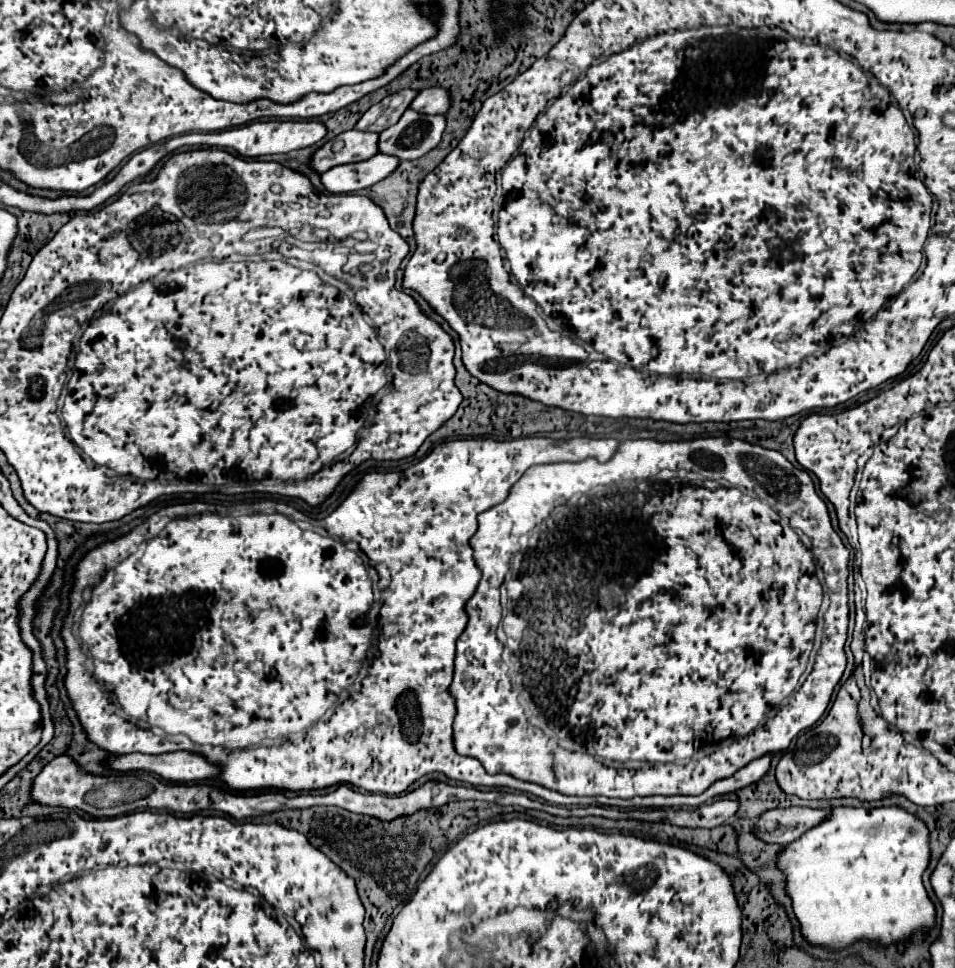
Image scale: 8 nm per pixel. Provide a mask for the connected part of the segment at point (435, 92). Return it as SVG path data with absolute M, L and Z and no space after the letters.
M429 87L417 93L409 109L423 111L427 115L435 115L435 113L445 113L449 105L451 105L451 97L443 87Z

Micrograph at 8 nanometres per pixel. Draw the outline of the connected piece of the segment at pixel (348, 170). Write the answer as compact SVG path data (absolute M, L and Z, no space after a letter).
M375 153L371 159L351 165L337 165L329 169L327 173L321 175L321 183L329 193L353 193L383 181L397 169L397 165L399 159Z

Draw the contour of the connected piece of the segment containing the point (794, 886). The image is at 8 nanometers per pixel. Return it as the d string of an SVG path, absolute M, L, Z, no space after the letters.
M831 807L827 819L813 827L777 853L775 865L785 873L785 891L791 897L793 913L801 925L803 939L813 947L843 951L857 941L869 941L875 947L897 947L905 951L911 935L919 929L935 927L935 905L925 887L923 873L929 865L929 829L913 813L893 807Z

